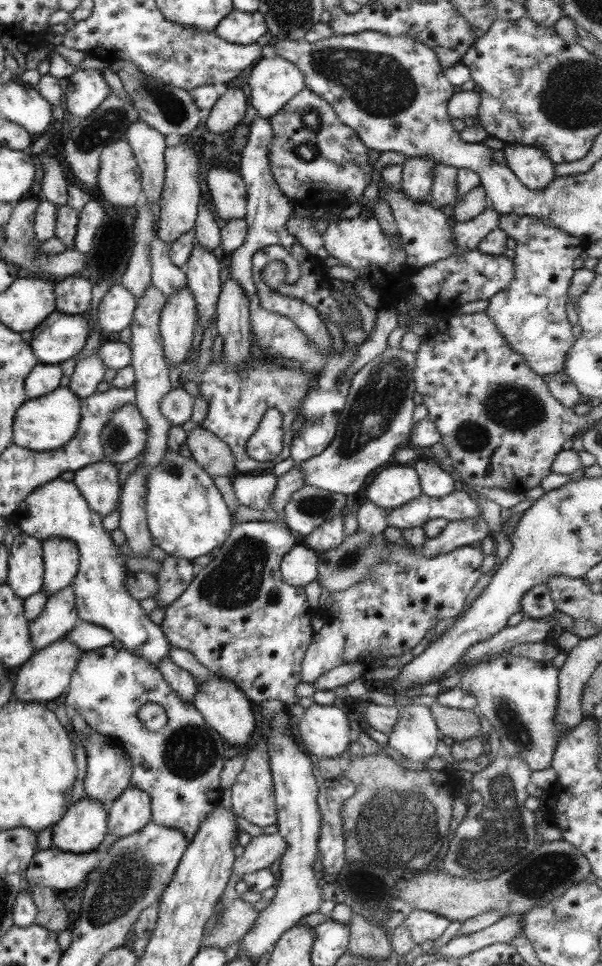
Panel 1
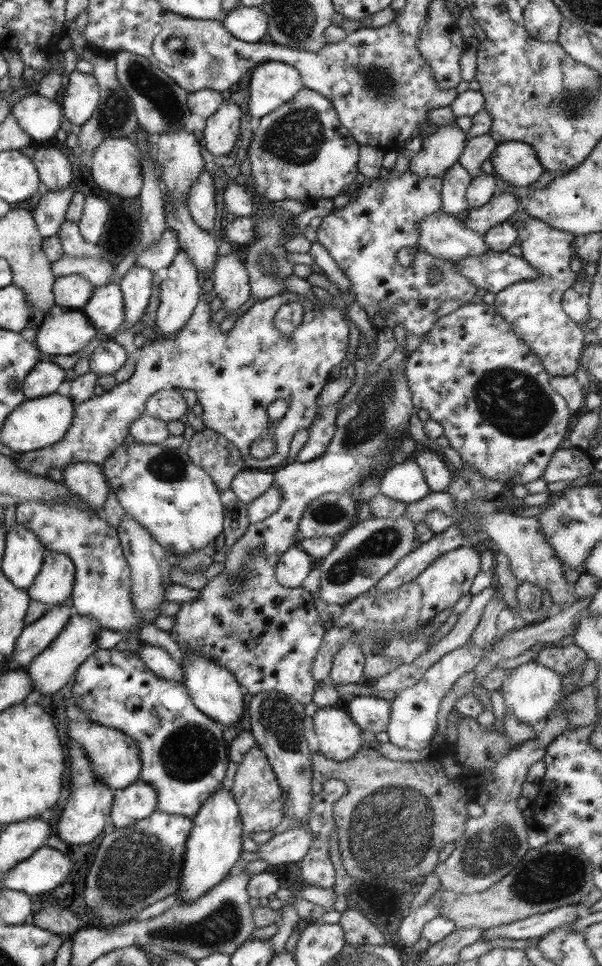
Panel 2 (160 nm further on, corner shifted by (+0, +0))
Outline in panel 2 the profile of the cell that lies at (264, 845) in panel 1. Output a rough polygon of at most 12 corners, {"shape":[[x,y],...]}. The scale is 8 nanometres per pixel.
{"shape":[[307,826],[292,827],[259,844],[258,859],[295,862],[312,843]]}

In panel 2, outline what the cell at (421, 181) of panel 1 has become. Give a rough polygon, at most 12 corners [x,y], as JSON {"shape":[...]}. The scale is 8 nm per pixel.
{"shape":[[455,123],[439,125],[410,156],[407,172],[442,178],[467,140]]}

